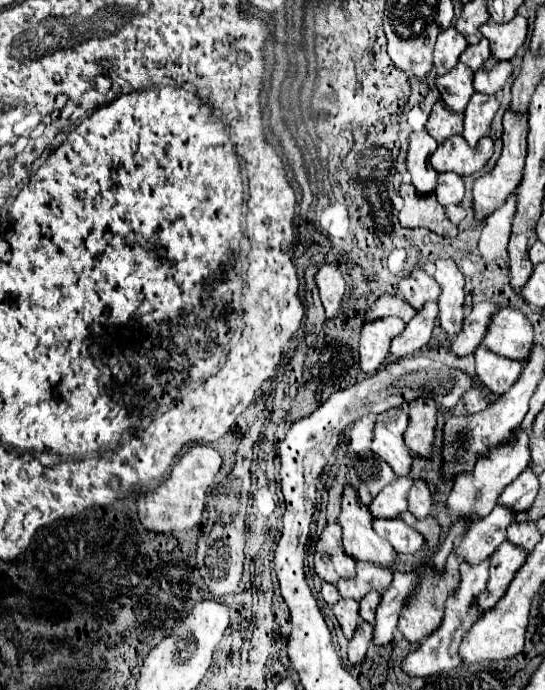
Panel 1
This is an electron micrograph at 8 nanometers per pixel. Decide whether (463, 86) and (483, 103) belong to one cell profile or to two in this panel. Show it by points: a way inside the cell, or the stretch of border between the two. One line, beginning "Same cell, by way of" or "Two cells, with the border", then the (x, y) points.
Two cells, with the border (463, 114), (465, 108), (467, 107), (467, 104), (469, 103), (470, 97), (476, 91)

